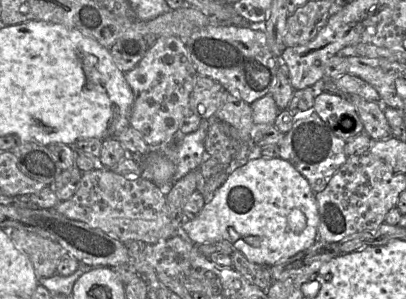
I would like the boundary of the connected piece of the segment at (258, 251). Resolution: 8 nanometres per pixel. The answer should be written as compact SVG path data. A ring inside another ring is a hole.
M263 156L249 159L236 169L194 219L185 219L181 228L196 245L227 241L254 263L272 266L310 248L319 238L320 216L315 193L307 179L287 160Z

